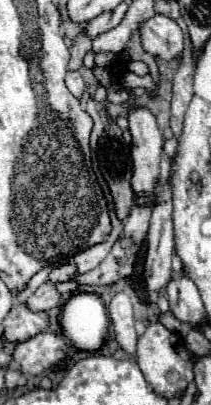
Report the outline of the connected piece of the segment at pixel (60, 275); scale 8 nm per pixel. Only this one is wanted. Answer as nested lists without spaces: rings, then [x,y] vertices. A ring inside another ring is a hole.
[[[65,263],[65,265],[61,265],[61,267],[55,267],[55,269],[49,273],[49,281],[51,281],[51,283],[69,281],[69,279],[75,277],[75,273],[77,273],[75,265],[73,265],[73,263]]]

